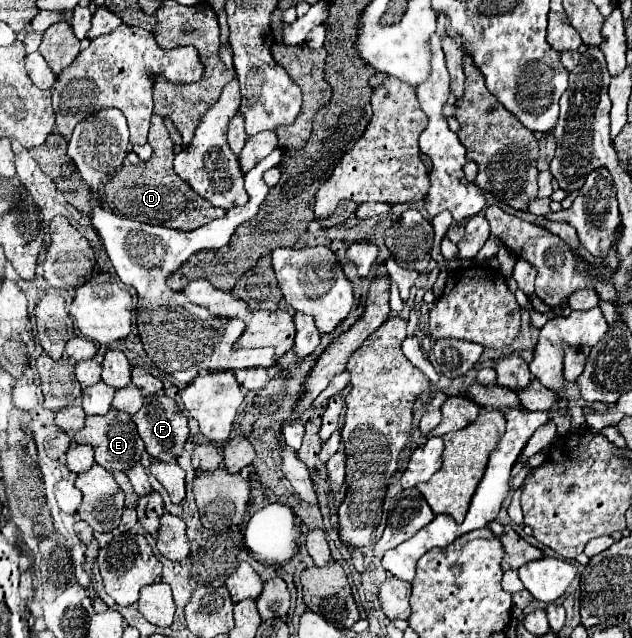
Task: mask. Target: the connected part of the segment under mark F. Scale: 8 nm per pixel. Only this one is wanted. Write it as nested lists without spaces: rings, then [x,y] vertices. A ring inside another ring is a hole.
[[[158,393],[158,395],[150,395],[150,397],[144,397],[144,405],[138,413],[132,415],[134,423],[136,423],[136,429],[146,445],[146,451],[158,459],[158,461],[174,461],[182,449],[184,449],[184,443],[188,439],[188,421],[184,417],[184,413],[178,409],[176,401],[164,393]]]

